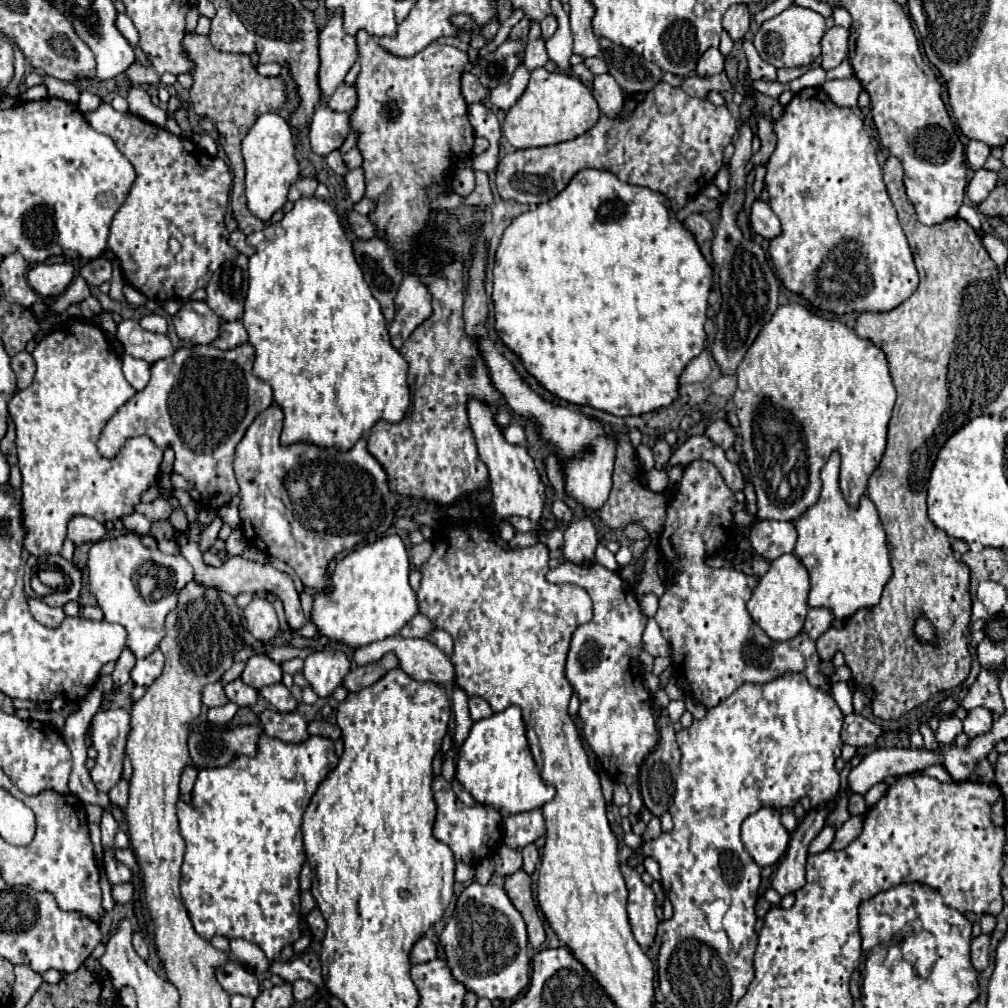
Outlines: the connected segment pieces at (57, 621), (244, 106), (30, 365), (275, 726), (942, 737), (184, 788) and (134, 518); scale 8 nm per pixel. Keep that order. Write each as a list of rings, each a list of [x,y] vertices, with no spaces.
[[[29,598],[29,608],[31,608],[31,614],[37,622],[41,622],[43,626],[49,626],[49,628],[59,628],[63,622],[65,622],[65,612],[61,608],[51,608],[47,604],[43,604],[41,600],[35,600],[35,598]]]
[[[185,34],[183,38],[185,52],[189,58],[197,64],[197,70],[193,72],[193,88],[191,88],[191,106],[197,116],[209,118],[215,122],[215,128],[219,132],[219,144],[223,146],[227,158],[231,160],[233,168],[233,192],[231,192],[231,208],[233,216],[239,222],[239,230],[245,234],[257,232],[265,228],[265,222],[251,214],[247,208],[245,198],[245,164],[241,158],[241,142],[255,124],[255,120],[265,112],[275,112],[285,102],[283,82],[279,78],[263,78],[257,74],[257,68],[251,64],[251,60],[243,54],[227,54],[219,52],[211,46],[209,36],[199,34]]]
[[[19,352],[17,356],[11,358],[11,368],[17,376],[17,390],[23,390],[31,384],[33,376],[35,376],[35,362],[31,358],[31,354],[27,352]]]
[[[265,710],[261,714],[261,724],[265,734],[289,744],[301,744],[309,738],[307,722],[299,714],[283,714],[275,710],[273,712]]]
[[[943,718],[941,726],[935,730],[935,740],[943,746],[949,746],[953,744],[955,736],[961,734],[961,730],[963,730],[963,724],[959,718]]]
[[[187,764],[185,770],[183,770],[183,774],[181,774],[181,792],[183,792],[183,800],[185,800],[185,802],[189,800],[189,792],[191,792],[193,784],[195,784],[197,772],[199,772],[199,770],[197,770],[193,764]]]
[[[131,514],[131,516],[125,516],[123,522],[125,522],[125,526],[127,526],[129,530],[133,530],[135,534],[141,534],[141,536],[145,536],[145,534],[149,532],[149,528],[151,528],[151,520],[145,518],[143,514]]]

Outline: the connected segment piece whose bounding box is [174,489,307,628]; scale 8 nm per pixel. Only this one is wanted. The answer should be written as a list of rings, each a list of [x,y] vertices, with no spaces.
[[[175,489],[175,495],[179,499],[183,510],[185,511],[186,518],[189,523],[187,528],[187,542],[183,546],[179,546],[181,550],[181,556],[195,568],[195,580],[199,584],[207,584],[207,586],[215,586],[215,588],[223,588],[223,592],[231,592],[233,596],[237,596],[239,592],[257,592],[257,590],[265,590],[265,592],[275,592],[283,606],[285,606],[285,616],[287,616],[287,624],[291,628],[301,628],[307,618],[303,614],[303,608],[301,608],[301,602],[299,602],[299,594],[297,594],[297,588],[295,588],[295,582],[293,578],[287,574],[287,572],[281,572],[281,570],[275,570],[271,568],[269,564],[261,564],[261,562],[253,562],[253,560],[247,560],[243,556],[233,556],[229,558],[221,568],[213,568],[213,566],[207,566],[203,562],[203,556],[201,556],[201,548],[199,547],[199,542],[201,538],[201,530],[197,525],[199,507],[198,505],[190,498],[187,492],[181,489]]]

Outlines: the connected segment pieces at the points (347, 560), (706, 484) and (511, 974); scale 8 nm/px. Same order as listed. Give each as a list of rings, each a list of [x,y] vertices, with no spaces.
[[[385,536],[373,544],[367,544],[337,562],[335,570],[331,572],[329,590],[317,592],[313,596],[313,608],[309,620],[319,628],[321,636],[345,644],[349,648],[361,648],[371,642],[395,636],[419,610],[417,596],[409,586],[409,570],[411,568],[409,568],[407,548],[399,536]]]
[[[695,460],[685,466],[683,478],[679,482],[679,488],[673,496],[673,500],[667,506],[667,520],[659,538],[659,546],[665,552],[665,556],[675,566],[675,576],[669,580],[673,584],[667,584],[667,592],[659,598],[659,610],[655,614],[655,620],[661,628],[661,634],[671,644],[671,658],[673,668],[677,674],[677,682],[683,688],[683,692],[689,698],[695,698],[705,708],[713,708],[725,698],[729,698],[741,684],[763,684],[771,682],[785,672],[803,672],[809,674],[809,682],[825,692],[829,692],[829,686],[825,684],[825,676],[819,672],[821,658],[817,654],[815,642],[807,634],[799,634],[793,640],[787,642],[773,642],[749,616],[747,602],[759,582],[757,576],[747,576],[737,570],[727,568],[711,568],[705,564],[705,558],[713,552],[717,552],[721,546],[733,546],[733,514],[731,508],[735,506],[733,492],[725,486],[719,470],[707,462],[707,460]]]
[[[471,882],[469,886],[465,886],[461,896],[457,898],[451,920],[439,936],[439,944],[447,956],[447,964],[451,968],[453,978],[461,982],[467,992],[473,992],[477,998],[487,998],[491,1002],[515,1000],[529,986],[531,962],[527,956],[527,942],[527,926],[523,922],[521,912],[509,900],[507,892],[497,884],[481,886],[479,882]]]

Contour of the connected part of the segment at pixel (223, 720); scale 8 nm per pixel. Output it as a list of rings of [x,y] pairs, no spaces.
[[[225,704],[225,706],[219,706],[219,708],[211,708],[209,710],[209,714],[207,714],[207,718],[209,718],[209,722],[211,724],[217,724],[217,726],[225,726],[233,716],[235,716],[235,712],[237,712],[237,704]]]

